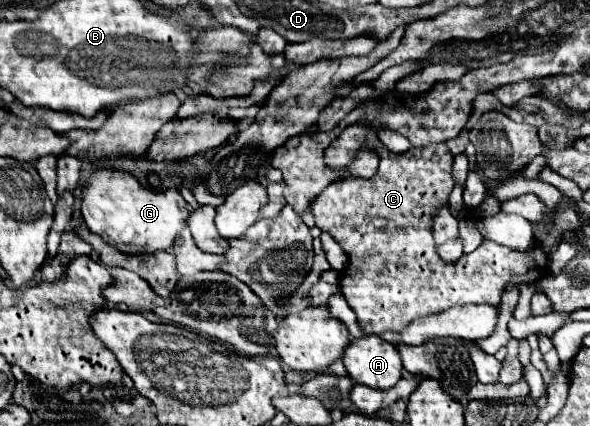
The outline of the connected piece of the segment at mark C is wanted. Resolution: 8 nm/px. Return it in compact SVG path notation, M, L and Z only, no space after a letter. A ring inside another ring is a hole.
M350 124L326 148L326 166L336 172L344 170L356 158L362 142L378 150L380 166L376 176L370 180L346 176L332 182L312 202L312 214L316 226L332 234L348 254L348 270L340 280L340 292L356 312L358 326L364 334L402 332L414 318L428 318L452 306L500 306L504 286L532 284L534 276L548 270L548 260L540 256L544 254L540 244L534 244L526 252L516 252L492 240L484 240L456 264L442 262L436 254L432 218L442 208L448 208L448 198L454 188L454 156L448 146L444 142L428 144L394 154L382 146L374 126Z

